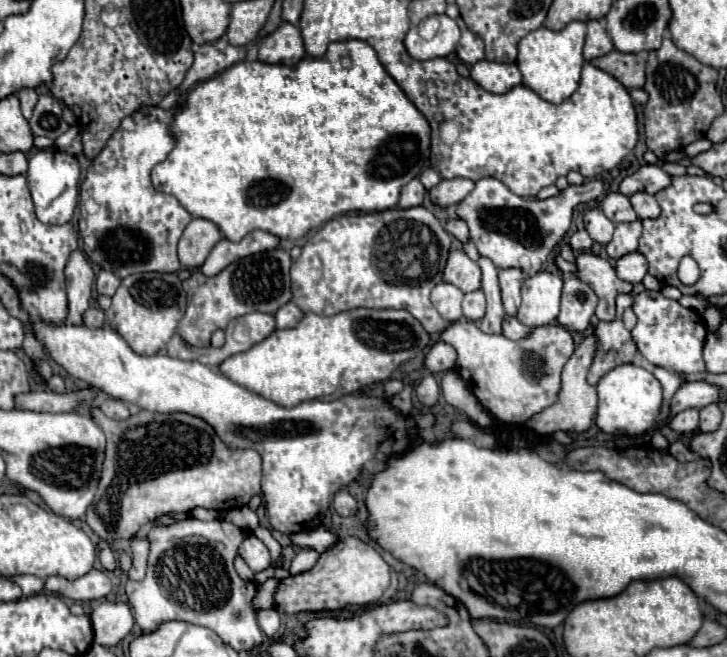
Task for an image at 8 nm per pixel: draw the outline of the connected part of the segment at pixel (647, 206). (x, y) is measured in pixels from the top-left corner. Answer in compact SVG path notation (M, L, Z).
M636 192L636 194L632 194L630 202L634 206L634 212L642 220L646 220L646 218L658 218L660 216L660 206L658 206L656 198L652 194L648 194L648 192Z

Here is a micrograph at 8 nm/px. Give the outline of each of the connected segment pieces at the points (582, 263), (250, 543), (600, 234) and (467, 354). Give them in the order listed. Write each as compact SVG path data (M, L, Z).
M582 252L576 258L576 266L578 266L578 278L586 280L592 290L598 294L600 302L596 308L596 316L598 320L614 320L614 312L616 312L616 296L618 294L630 294L632 292L632 284L624 282L616 276L614 266L592 254L592 252Z
M250 534L250 536L242 542L242 546L240 546L240 556L242 556L244 562L252 568L252 572L264 570L264 568L270 564L270 560L272 560L268 548L266 548L254 534Z
M592 208L584 214L584 224L586 230L590 234L590 238L598 244L608 244L612 240L614 234L614 224L604 216L604 212L600 208Z
M454 322L440 336L456 348L456 370L478 398L478 402L498 420L522 426L534 414L552 406L560 392L560 372L574 352L574 340L564 326L540 326L520 342L512 342L502 334L484 334L472 322Z

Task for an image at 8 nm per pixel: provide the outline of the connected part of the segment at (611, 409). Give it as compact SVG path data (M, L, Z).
M624 364L616 370L610 370L598 384L598 412L596 424L602 432L608 434L628 434L638 436L644 434L656 420L662 404L662 386L656 376L640 366Z

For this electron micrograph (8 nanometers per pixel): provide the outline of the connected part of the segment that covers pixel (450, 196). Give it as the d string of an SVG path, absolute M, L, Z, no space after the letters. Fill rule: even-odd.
M450 178L442 180L438 186L430 190L430 200L440 206L460 204L474 190L474 182L468 178Z

